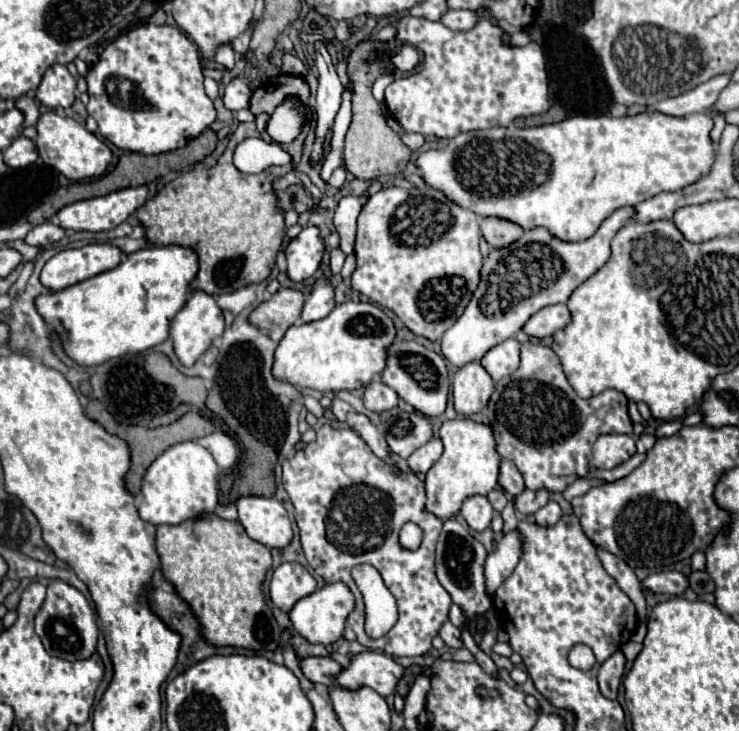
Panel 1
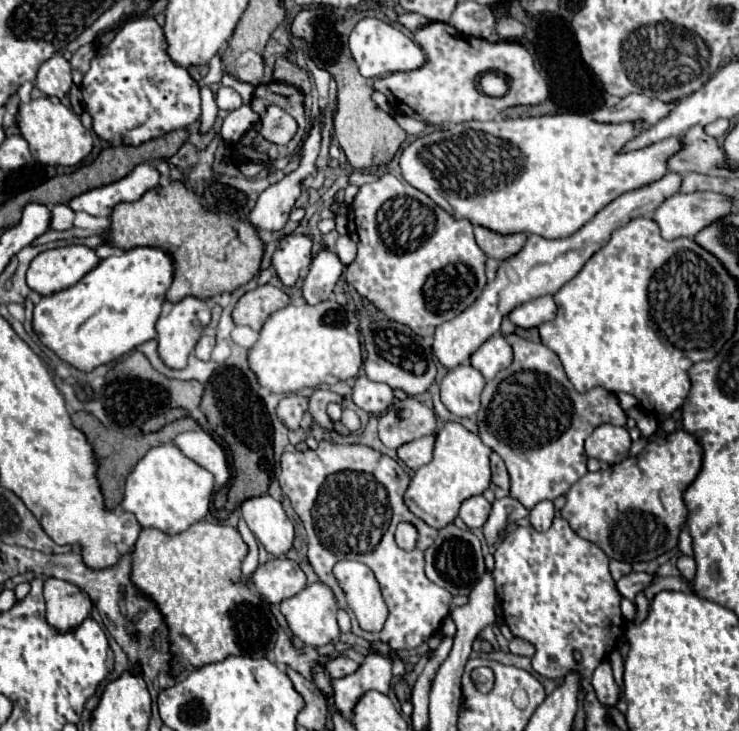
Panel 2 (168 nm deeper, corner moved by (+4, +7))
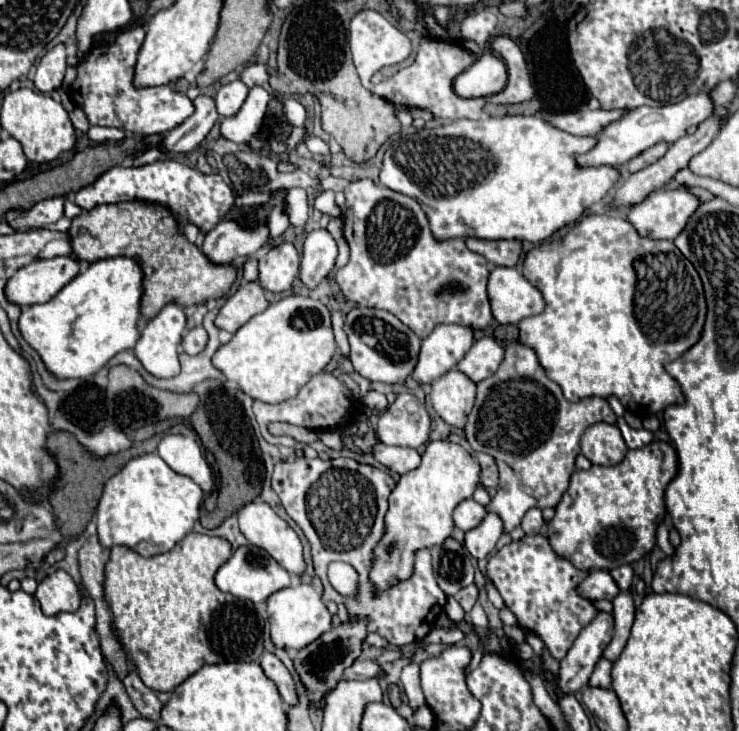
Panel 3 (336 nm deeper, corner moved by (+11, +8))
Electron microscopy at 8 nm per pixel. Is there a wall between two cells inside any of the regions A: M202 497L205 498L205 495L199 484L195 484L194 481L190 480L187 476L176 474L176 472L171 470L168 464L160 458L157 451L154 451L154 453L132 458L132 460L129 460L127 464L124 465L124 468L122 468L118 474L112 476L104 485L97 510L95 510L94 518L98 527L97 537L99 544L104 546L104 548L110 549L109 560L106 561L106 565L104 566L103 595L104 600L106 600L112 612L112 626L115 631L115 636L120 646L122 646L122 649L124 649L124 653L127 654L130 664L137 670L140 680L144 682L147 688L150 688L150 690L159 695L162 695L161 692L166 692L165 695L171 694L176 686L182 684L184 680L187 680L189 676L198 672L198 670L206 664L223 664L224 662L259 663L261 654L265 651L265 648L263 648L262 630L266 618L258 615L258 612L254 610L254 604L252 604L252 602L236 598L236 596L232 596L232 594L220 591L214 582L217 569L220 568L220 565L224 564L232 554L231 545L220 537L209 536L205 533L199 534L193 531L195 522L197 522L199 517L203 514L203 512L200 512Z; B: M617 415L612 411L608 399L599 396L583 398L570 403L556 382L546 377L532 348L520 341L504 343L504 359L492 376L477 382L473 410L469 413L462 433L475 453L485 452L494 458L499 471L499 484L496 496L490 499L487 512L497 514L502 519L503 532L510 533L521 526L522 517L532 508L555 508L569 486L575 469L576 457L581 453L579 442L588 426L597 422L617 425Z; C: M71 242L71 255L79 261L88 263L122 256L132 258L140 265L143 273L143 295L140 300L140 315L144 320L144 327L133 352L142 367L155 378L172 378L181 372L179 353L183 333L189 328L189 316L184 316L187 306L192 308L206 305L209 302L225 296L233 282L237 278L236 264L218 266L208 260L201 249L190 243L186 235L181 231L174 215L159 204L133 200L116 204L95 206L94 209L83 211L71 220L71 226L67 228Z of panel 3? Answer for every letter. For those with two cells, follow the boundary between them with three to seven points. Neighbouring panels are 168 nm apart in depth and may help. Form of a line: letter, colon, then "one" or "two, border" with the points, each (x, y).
A: two, border (193, 531), (170, 551), (152, 556), (139, 555), (124, 546), (114, 545), (110, 549)
B: one
C: two, border (184, 309), (175, 303), (167, 303), (157, 314), (144, 322)

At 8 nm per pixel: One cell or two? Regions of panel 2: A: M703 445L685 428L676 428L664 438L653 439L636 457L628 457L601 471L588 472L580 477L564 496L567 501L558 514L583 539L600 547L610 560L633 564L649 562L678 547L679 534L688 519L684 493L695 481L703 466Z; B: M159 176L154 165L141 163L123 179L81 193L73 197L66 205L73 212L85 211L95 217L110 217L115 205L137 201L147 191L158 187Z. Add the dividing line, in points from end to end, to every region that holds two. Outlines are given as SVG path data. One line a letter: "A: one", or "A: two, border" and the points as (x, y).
A: one
B: one

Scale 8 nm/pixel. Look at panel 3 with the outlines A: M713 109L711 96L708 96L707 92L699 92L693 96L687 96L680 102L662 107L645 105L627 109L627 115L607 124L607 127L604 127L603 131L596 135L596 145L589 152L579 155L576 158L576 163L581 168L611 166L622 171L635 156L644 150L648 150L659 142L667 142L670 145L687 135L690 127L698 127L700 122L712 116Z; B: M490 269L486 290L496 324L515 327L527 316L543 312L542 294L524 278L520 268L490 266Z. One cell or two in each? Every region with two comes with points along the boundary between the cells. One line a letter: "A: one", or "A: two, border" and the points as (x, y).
A: one
B: one

